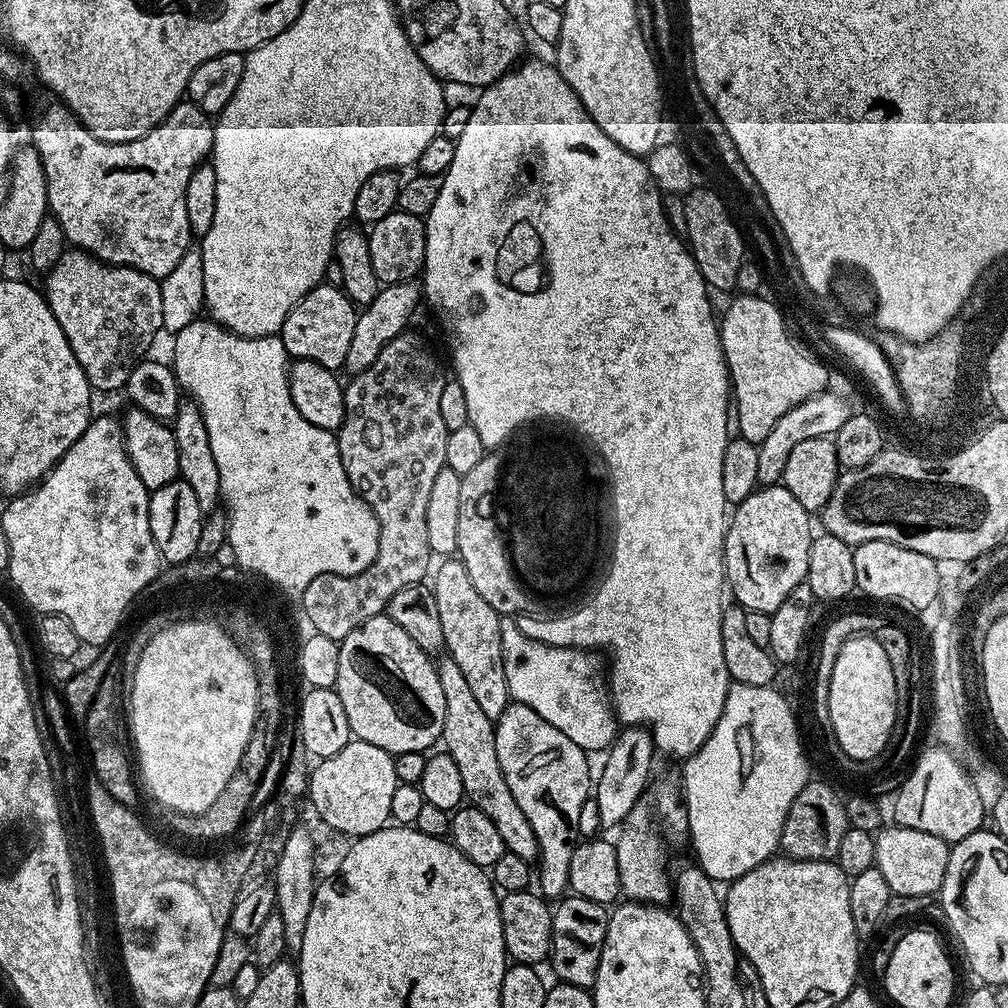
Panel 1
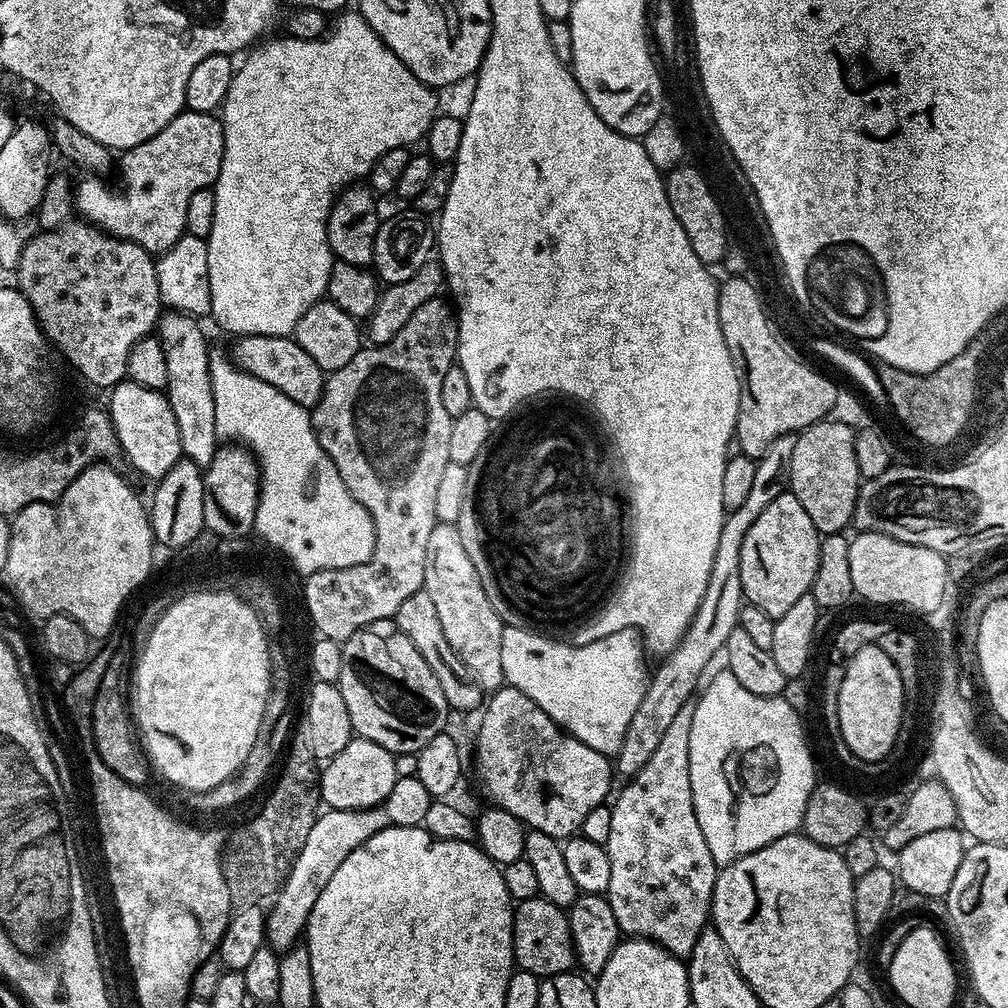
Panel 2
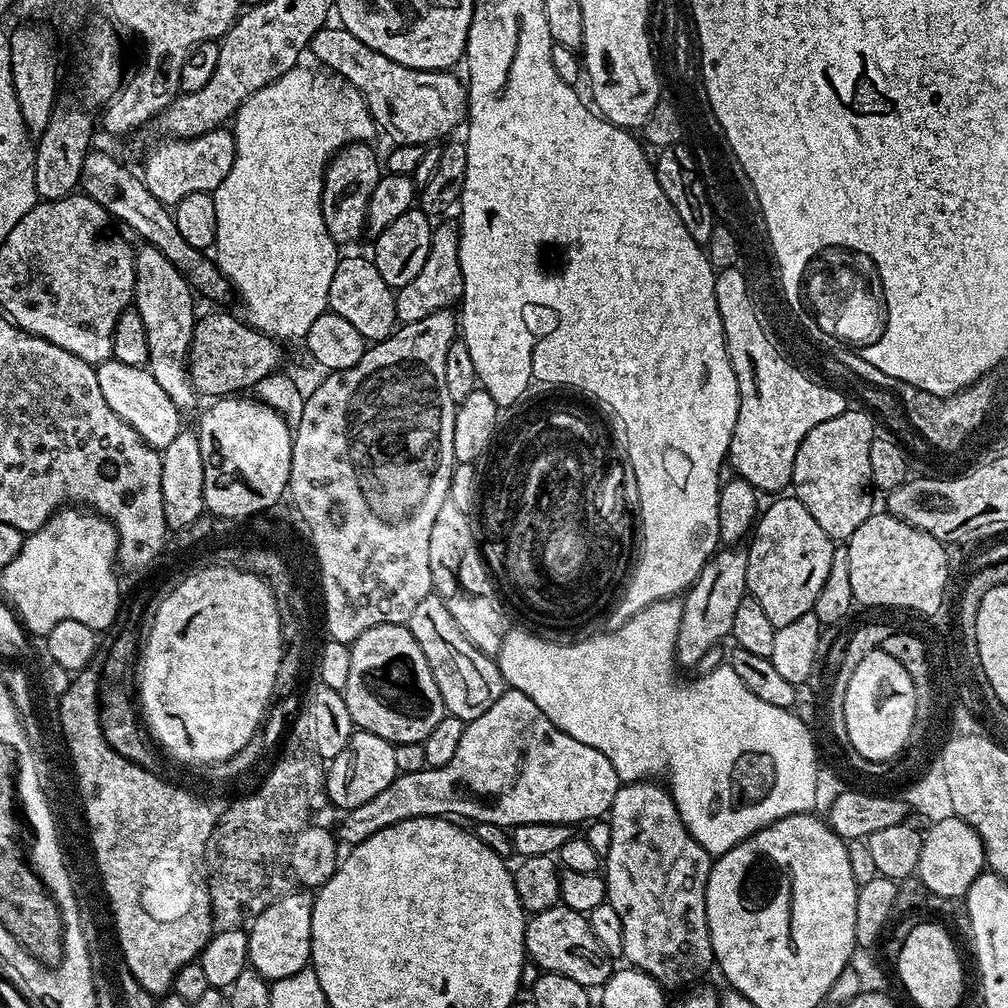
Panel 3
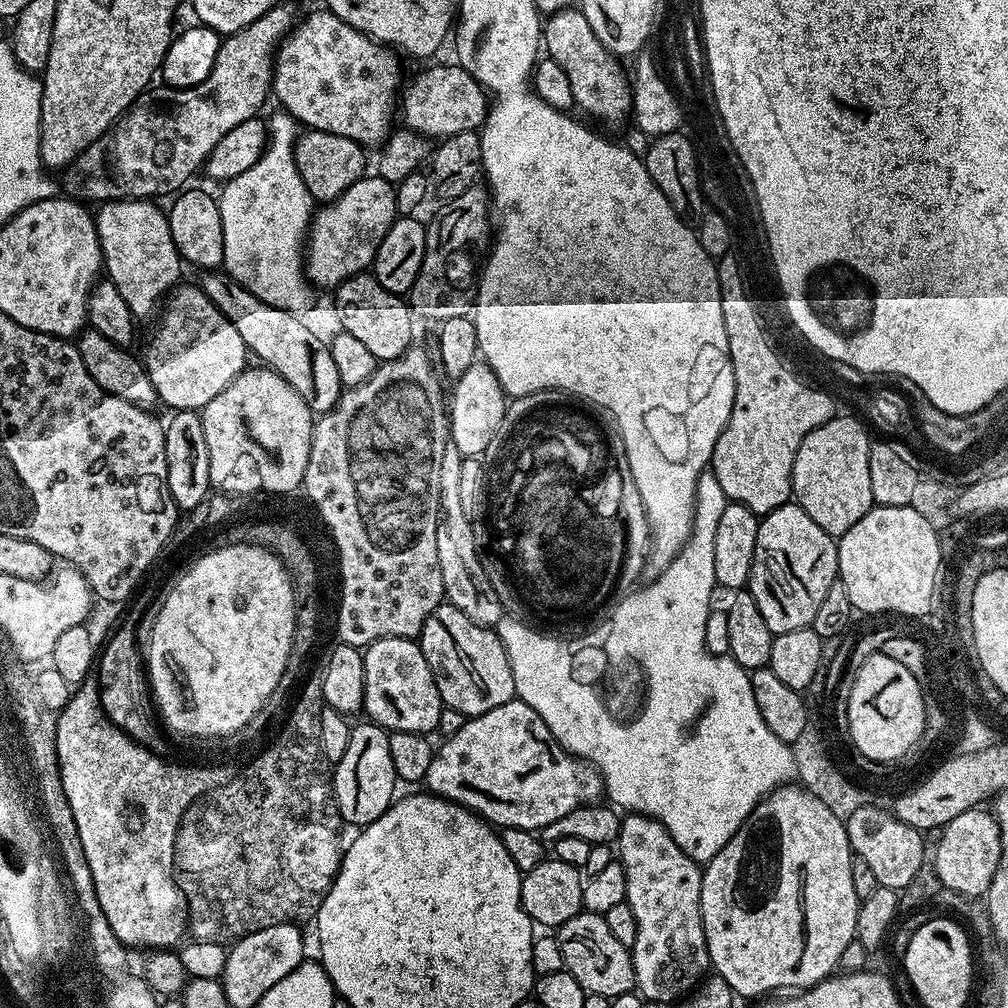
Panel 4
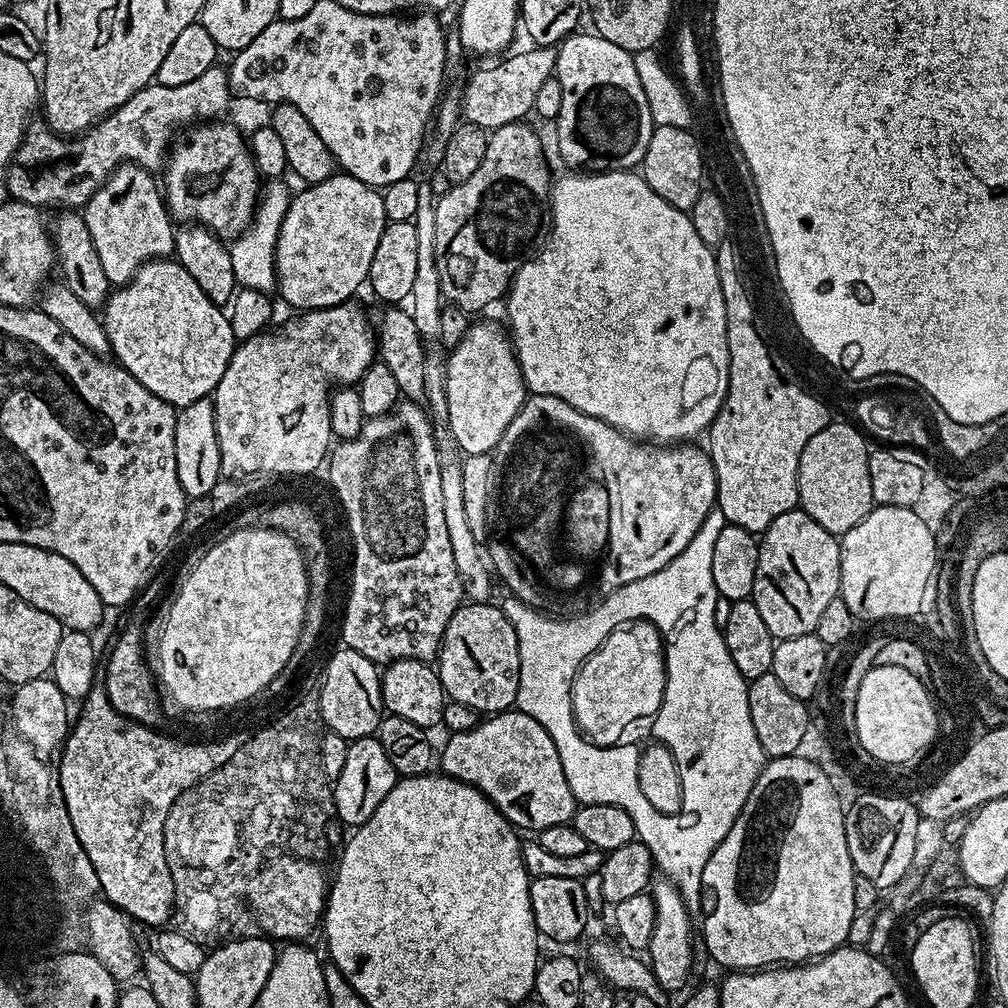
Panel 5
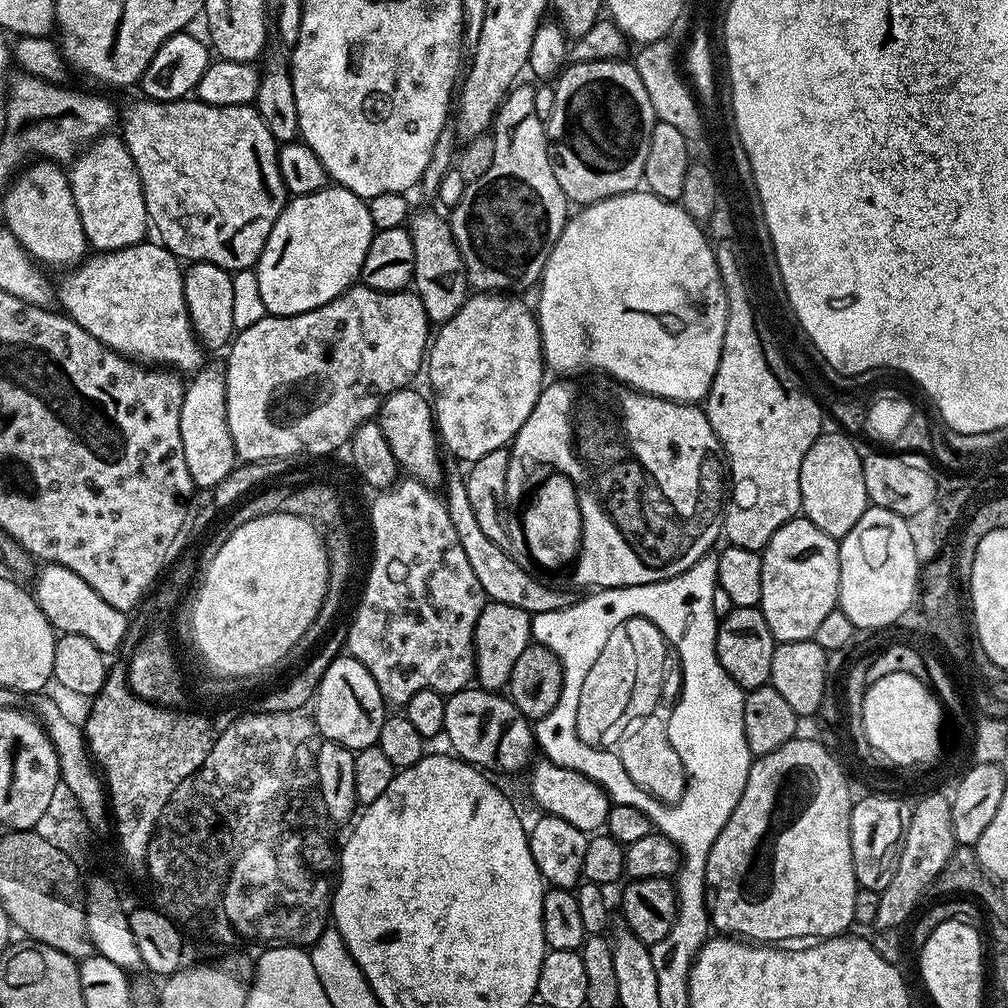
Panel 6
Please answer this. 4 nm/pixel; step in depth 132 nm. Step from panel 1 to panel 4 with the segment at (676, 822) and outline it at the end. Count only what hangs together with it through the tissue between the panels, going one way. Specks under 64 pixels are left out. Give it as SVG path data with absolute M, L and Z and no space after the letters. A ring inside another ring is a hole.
M635 814L625 815L620 821L618 859L622 870L626 870L626 902L630 910L634 910L634 922L638 922L638 934L630 950L636 978L635 991L645 1001L671 1005L688 996L705 979L710 968L706 930L700 909L701 865L694 863L690 853L682 850L682 846L670 838L670 830L666 830L662 822Z

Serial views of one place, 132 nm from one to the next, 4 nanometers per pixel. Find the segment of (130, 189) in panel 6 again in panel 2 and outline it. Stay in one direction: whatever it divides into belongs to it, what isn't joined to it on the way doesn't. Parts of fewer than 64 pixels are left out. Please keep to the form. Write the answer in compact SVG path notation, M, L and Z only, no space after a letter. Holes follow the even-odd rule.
M165 311L158 321L158 335L162 350L166 350L166 395L178 418L178 438L182 442L183 459L194 462L202 470L214 462L218 447L216 423L214 422L214 390L210 386L208 354L210 343L200 329L197 317L182 312Z

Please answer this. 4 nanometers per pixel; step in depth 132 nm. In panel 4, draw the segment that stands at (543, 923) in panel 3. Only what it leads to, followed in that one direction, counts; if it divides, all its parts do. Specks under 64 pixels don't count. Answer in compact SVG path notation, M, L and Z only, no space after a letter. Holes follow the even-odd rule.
M580 911L570 922L566 922L560 928L555 929L556 948L560 951L560 960L563 967L583 986L585 993L590 996L621 996L633 991L636 987L634 966L632 965L632 954L629 948L622 946L618 938L614 938L614 933L610 931L610 926L606 926L603 915L599 912Z

